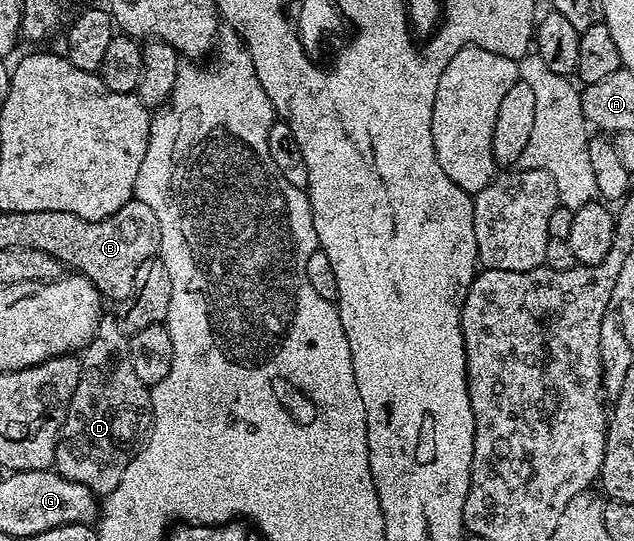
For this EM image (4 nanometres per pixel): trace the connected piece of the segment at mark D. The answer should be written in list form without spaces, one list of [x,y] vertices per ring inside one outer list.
[[[106,313],[99,318],[96,333],[80,358],[80,381],[76,381],[76,393],[72,393],[62,434],[58,437],[54,467],[68,481],[76,481],[92,489],[95,495],[105,497],[120,485],[124,469],[128,469],[150,433],[150,388],[136,377],[130,336],[120,329],[113,314]]]

